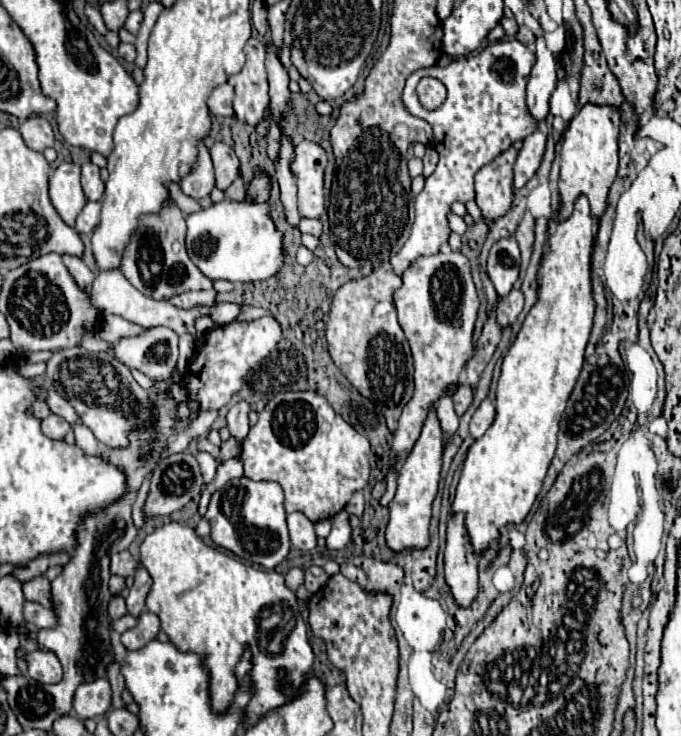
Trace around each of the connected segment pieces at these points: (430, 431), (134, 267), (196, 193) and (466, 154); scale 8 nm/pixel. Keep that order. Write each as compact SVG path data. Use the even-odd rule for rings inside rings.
M429 411L429 417L423 425L421 437L417 439L413 451L407 461L399 469L397 477L397 493L389 503L389 523L385 529L387 547L395 553L407 549L425 549L429 545L429 519L431 519L431 503L437 495L439 471L441 471L441 455L443 455L443 439L439 431L439 419L435 411Z
M165 205L159 215L143 215L143 219L139 219L139 231L135 231L131 243L127 245L121 273L137 291L157 301L169 301L185 291L213 287L213 281L207 279L187 255L185 217L177 205Z
M199 145L199 163L191 175L181 179L181 191L193 199L203 199L211 193L215 187L215 175L213 175L213 163L209 157L209 151L205 145Z
M503 39L485 47L477 55L453 59L447 67L433 65L427 69L417 69L409 75L401 93L401 101L411 115L433 125L433 143L439 153L439 163L433 175L425 179L423 191L415 197L417 215L409 241L395 257L391 257L391 265L397 275L403 275L417 257L439 253L441 245L449 241L451 229L447 215L451 213L451 205L455 201L467 203L475 197L475 173L483 165L491 163L497 155L507 151L515 141L523 141L527 135L537 131L537 123L531 119L531 115L527 115L525 105L525 87L533 63L535 53L529 47L517 39ZM427 75L437 77L447 87L445 103L435 111L427 111L417 99L415 91L419 79Z

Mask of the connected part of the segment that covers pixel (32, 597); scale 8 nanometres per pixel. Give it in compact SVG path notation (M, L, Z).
M39 577L39 579L33 579L31 583L25 583L23 585L23 595L25 595L27 601L35 601L35 603L41 603L45 607L51 607L49 581L45 577Z

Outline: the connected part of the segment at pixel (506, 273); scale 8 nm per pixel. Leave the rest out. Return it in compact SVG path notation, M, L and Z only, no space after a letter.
M513 237L501 239L493 245L487 259L487 275L495 283L495 291L499 297L509 295L509 291L513 289L513 283L519 277L519 265L521 265L519 245Z

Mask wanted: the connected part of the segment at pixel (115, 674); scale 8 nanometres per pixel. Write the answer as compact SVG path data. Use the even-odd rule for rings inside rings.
M113 663L113 665L109 667L107 677L109 677L109 683L111 683L111 691L113 691L113 707L115 707L115 709L127 707L127 705L123 703L123 699L121 699L121 693L123 693L123 689L125 689L125 679L123 679L123 675L119 673L119 665L117 665L117 663Z

